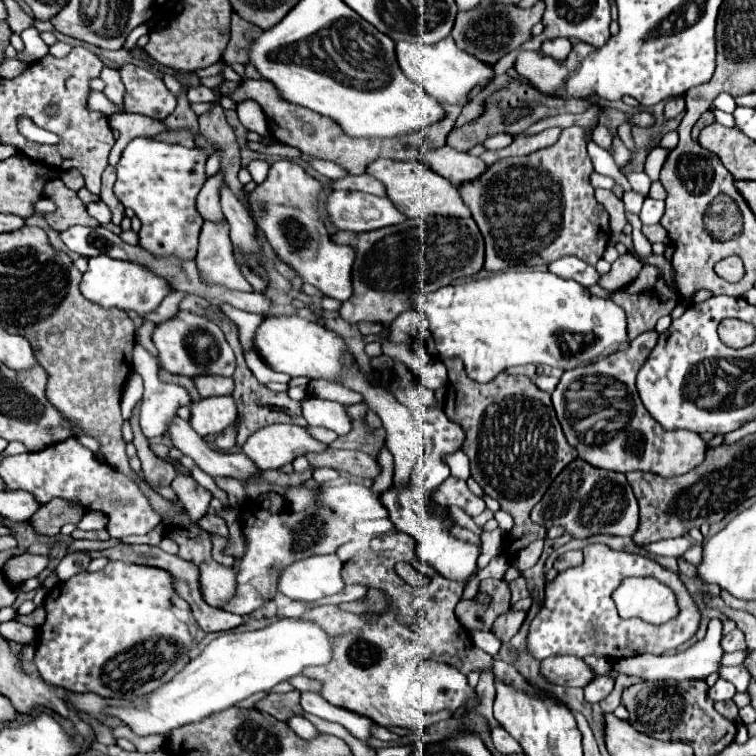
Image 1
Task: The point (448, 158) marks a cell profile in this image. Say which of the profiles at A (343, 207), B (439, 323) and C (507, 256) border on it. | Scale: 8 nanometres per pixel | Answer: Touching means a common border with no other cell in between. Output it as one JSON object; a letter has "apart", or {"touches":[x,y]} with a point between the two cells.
{"A":"apart","B":"apart","C":{"touches":[476,178]}}

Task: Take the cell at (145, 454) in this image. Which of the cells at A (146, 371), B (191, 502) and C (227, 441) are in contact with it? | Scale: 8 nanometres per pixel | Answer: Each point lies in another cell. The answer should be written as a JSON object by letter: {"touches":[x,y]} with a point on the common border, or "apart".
{"A":{"touches":[139,423]},"B":{"touches":[174,476]},"C":"apart"}

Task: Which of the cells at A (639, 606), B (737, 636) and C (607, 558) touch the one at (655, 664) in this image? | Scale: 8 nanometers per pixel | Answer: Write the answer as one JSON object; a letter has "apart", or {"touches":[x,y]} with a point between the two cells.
{"A":"apart","B":{"touches":[720,643]},"C":{"touches":[650,653]}}

